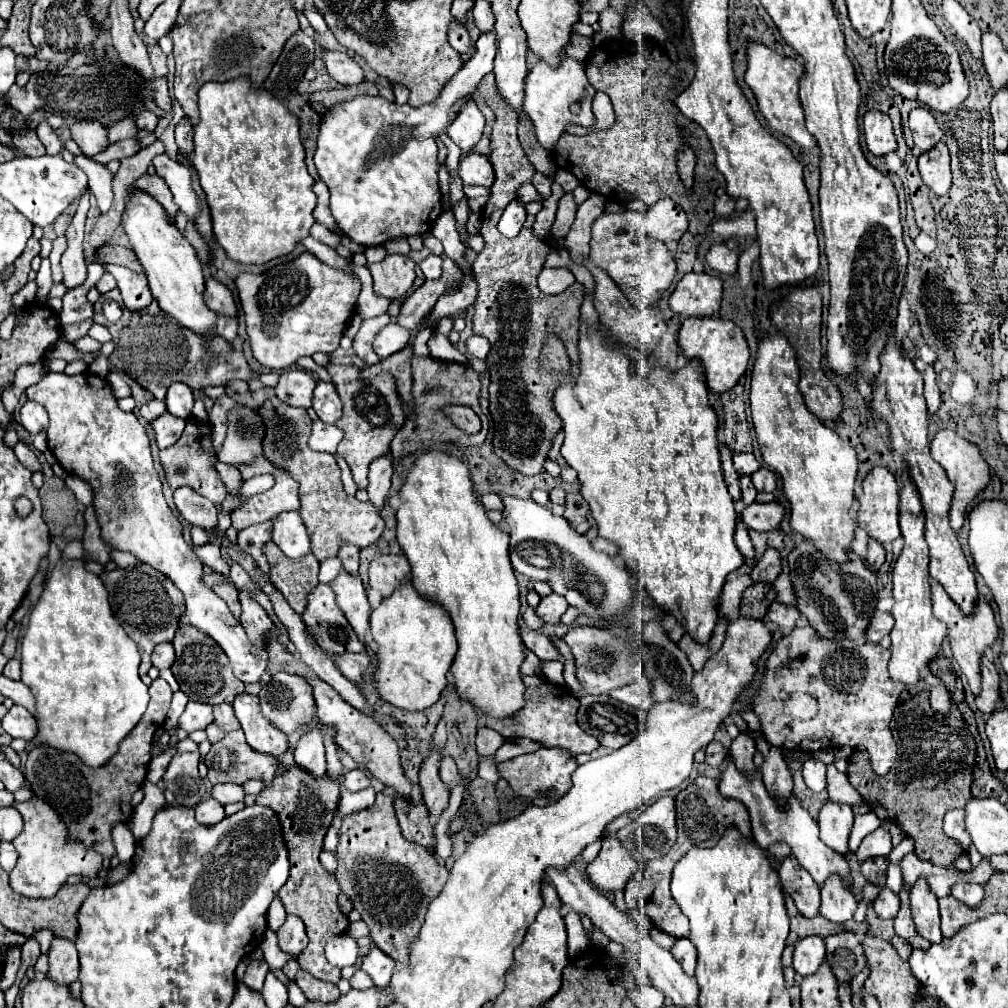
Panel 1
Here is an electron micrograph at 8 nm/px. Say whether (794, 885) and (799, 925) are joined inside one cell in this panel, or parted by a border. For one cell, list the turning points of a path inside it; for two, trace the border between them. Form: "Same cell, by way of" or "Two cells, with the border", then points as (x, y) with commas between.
Two cells, with the border (784, 892), (791, 896), (800, 914), (807, 917), (819, 915)

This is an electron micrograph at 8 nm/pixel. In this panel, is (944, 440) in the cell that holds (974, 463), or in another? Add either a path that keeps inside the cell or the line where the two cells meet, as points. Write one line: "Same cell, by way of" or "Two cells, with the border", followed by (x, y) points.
Same cell, by way of (958, 454)

